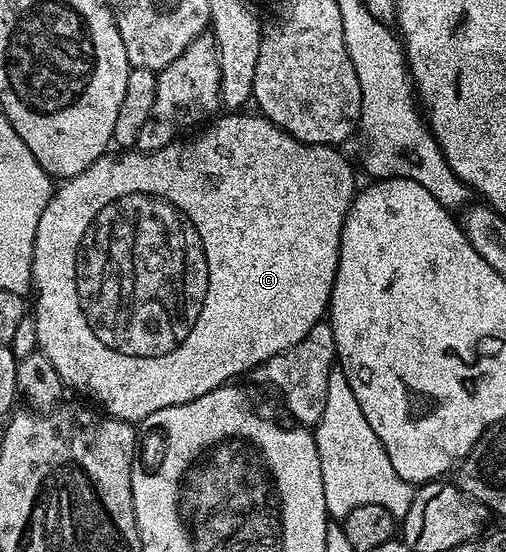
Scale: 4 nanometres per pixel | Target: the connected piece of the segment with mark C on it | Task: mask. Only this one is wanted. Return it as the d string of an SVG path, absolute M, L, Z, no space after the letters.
M233 111L225 115L229 117L218 116L212 123L206 124L204 128L197 131L202 131L202 133L194 132L189 135L194 135L194 137L186 136L184 139L172 141L170 145L154 153L142 153L140 151L106 152L105 156L99 158L95 163L91 163L91 167L87 167L87 171L62 180L54 188L53 196L50 197L47 207L43 207L43 215L39 215L39 227L35 231L33 288L31 290L32 296L37 296L34 301L31 301L31 316L37 332L38 350L47 355L47 359L51 359L51 365L55 367L55 371L59 371L59 379L65 385L66 390L72 391L74 389L75 392L82 393L85 397L90 397L90 399L85 399L92 402L94 406L100 407L110 417L118 417L124 421L132 421L134 423L143 423L151 415L155 415L155 411L163 411L163 407L175 407L179 403L187 403L188 401L199 399L199 395L207 395L213 389L218 389L220 385L237 379L240 373L246 372L245 374L248 374L267 359L279 355L279 351L287 351L291 347L295 347L295 343L302 341L311 331L311 327L315 327L326 316L329 300L331 299L331 291L335 283L335 271L339 267L339 243L343 235L343 223L347 219L354 197L359 192L357 177L353 174L353 169L349 166L348 159L341 154L342 150L340 148L331 145L308 145L291 135L287 135L287 131L283 131L275 123L268 121L266 117L260 116L256 112L253 112L254 114L245 112L249 111Z

